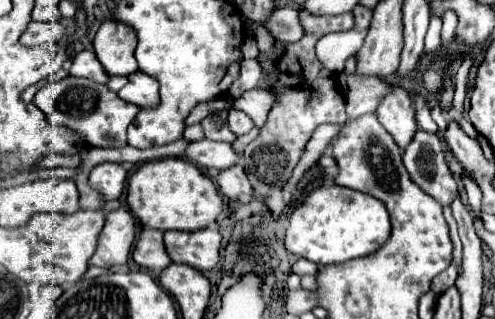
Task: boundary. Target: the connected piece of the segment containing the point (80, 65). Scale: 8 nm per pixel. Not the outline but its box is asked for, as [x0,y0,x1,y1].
[71,50,109,84]

